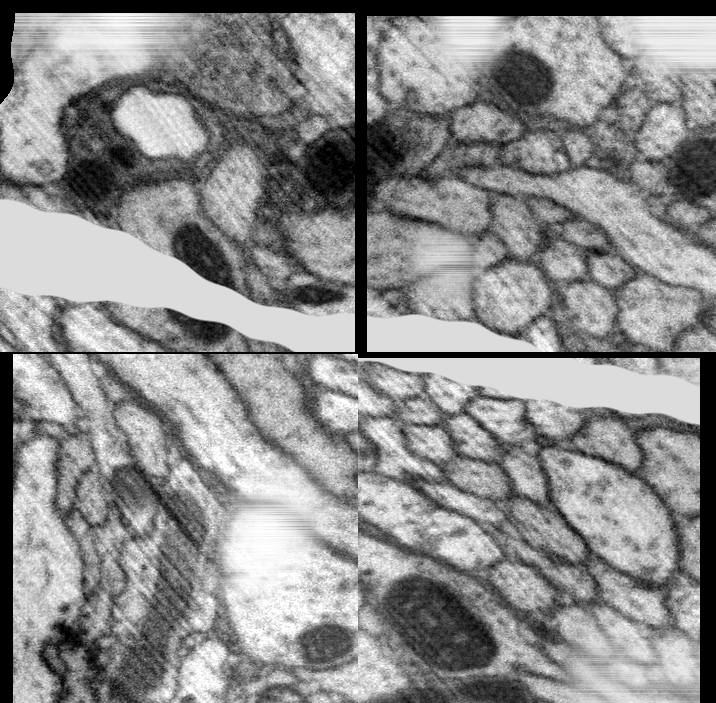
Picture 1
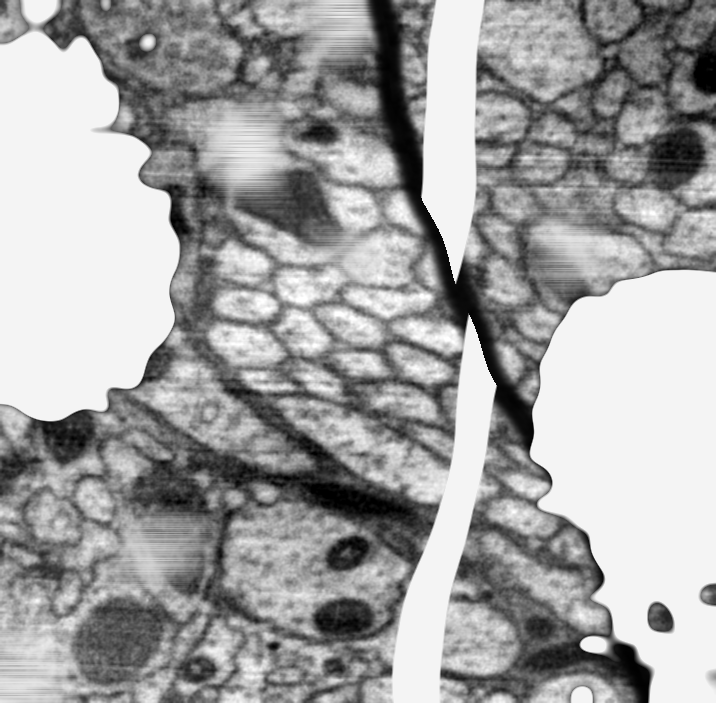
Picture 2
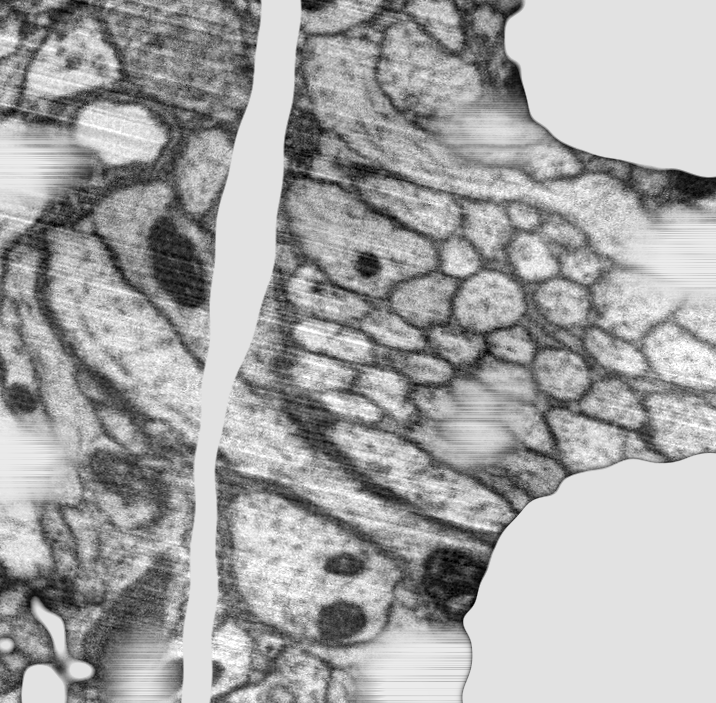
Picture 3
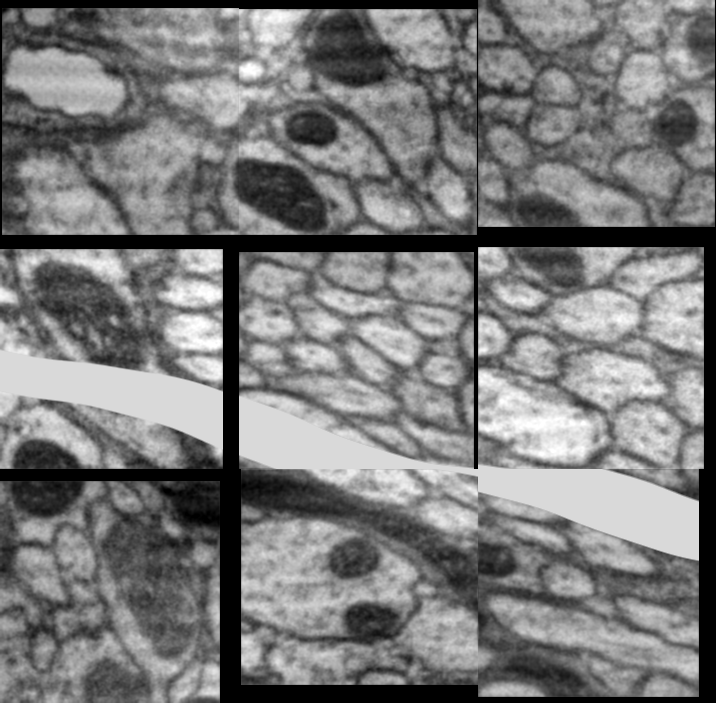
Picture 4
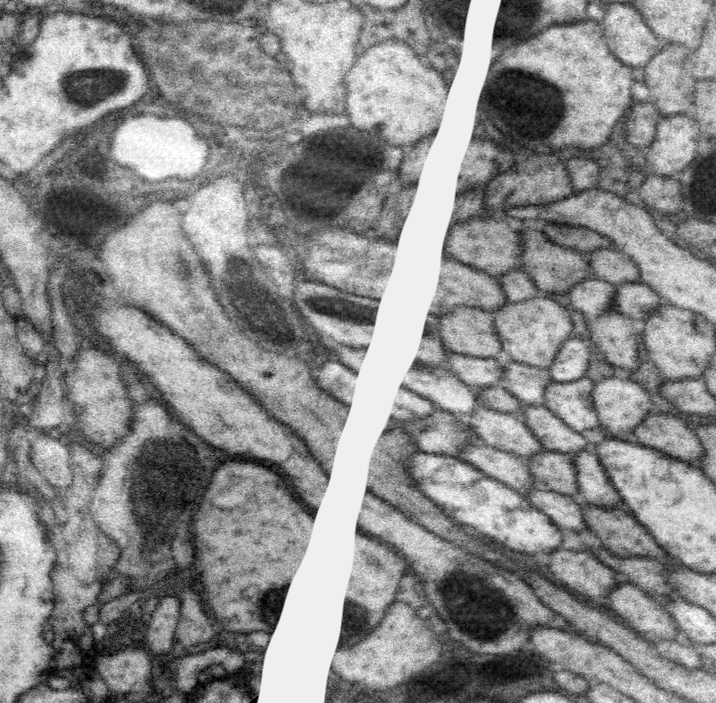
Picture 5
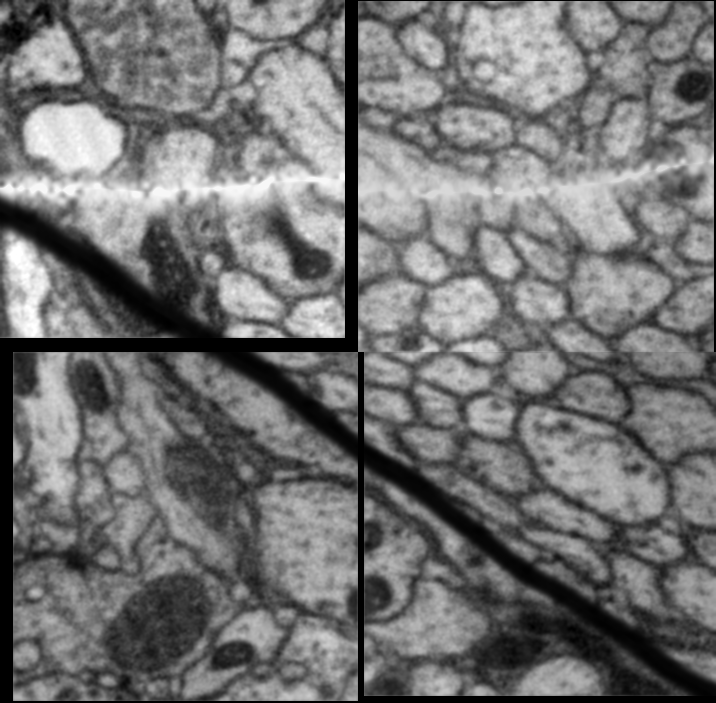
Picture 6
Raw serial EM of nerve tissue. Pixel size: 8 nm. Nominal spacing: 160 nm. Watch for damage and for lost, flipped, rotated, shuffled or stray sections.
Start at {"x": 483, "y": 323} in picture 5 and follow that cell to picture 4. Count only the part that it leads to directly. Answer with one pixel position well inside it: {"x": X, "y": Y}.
{"x": 361, "y": 264}

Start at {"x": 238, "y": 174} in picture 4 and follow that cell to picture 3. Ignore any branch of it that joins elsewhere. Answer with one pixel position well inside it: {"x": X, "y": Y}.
{"x": 354, "y": 246}

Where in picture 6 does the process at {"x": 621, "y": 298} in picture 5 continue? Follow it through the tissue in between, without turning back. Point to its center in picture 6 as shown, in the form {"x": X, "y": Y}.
{"x": 548, "y": 263}

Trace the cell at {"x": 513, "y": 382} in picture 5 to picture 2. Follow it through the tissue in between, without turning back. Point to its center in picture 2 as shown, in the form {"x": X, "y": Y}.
{"x": 387, "y": 304}

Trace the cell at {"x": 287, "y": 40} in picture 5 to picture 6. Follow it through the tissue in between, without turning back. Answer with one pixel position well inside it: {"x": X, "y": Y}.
{"x": 295, "y": 90}

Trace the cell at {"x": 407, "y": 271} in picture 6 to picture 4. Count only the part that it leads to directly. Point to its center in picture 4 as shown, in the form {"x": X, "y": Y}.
{"x": 394, "y": 210}

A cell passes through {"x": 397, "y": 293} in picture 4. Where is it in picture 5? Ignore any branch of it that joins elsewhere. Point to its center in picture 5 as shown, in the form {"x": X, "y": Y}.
{"x": 532, "y": 333}

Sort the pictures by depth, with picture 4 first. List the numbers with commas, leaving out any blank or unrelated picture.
4, 2, 6, 3, 1, 5

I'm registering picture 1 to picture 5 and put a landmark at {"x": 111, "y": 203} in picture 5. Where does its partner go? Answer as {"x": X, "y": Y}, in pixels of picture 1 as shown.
{"x": 133, "y": 186}

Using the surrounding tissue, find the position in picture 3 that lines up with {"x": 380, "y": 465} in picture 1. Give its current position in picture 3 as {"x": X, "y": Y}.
{"x": 417, "y": 433}

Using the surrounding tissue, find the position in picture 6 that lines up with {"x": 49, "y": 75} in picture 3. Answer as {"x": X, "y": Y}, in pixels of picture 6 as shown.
{"x": 21, "y": 84}

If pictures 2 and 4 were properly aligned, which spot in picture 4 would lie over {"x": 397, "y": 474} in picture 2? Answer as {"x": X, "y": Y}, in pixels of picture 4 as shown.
{"x": 383, "y": 487}

